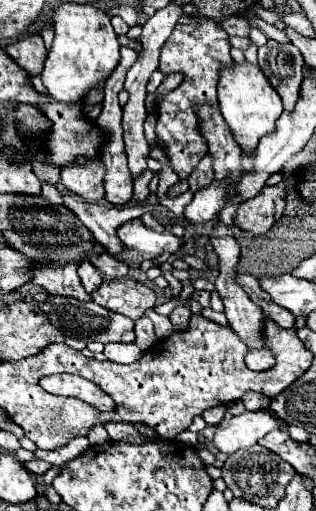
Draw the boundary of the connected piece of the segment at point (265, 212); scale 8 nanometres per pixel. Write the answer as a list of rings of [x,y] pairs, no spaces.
[[[286,181],[264,187],[256,197],[244,201],[236,215],[236,225],[254,235],[264,235],[284,213],[286,207]]]

